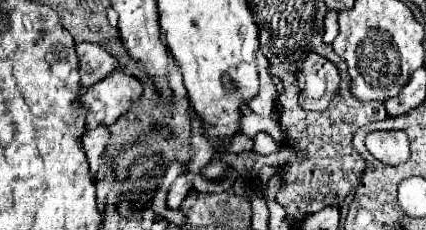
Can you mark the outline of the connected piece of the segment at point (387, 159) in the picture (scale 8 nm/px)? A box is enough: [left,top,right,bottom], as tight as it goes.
[365,131,409,165]

